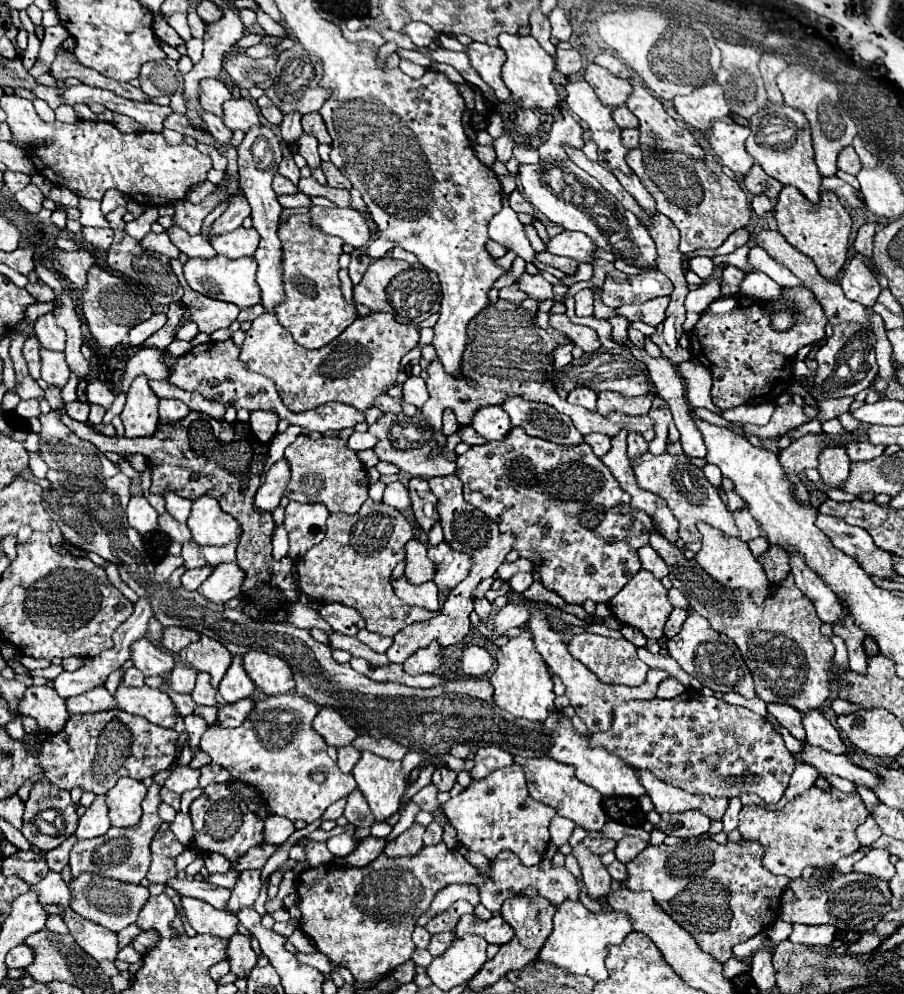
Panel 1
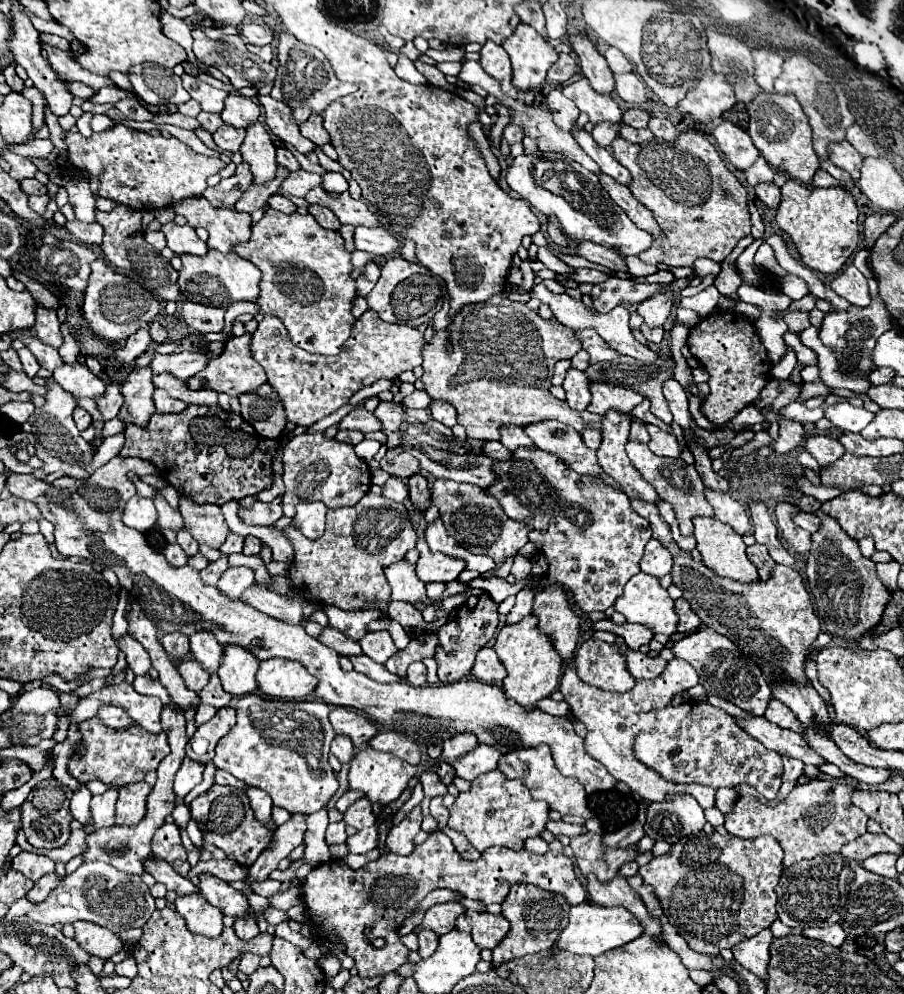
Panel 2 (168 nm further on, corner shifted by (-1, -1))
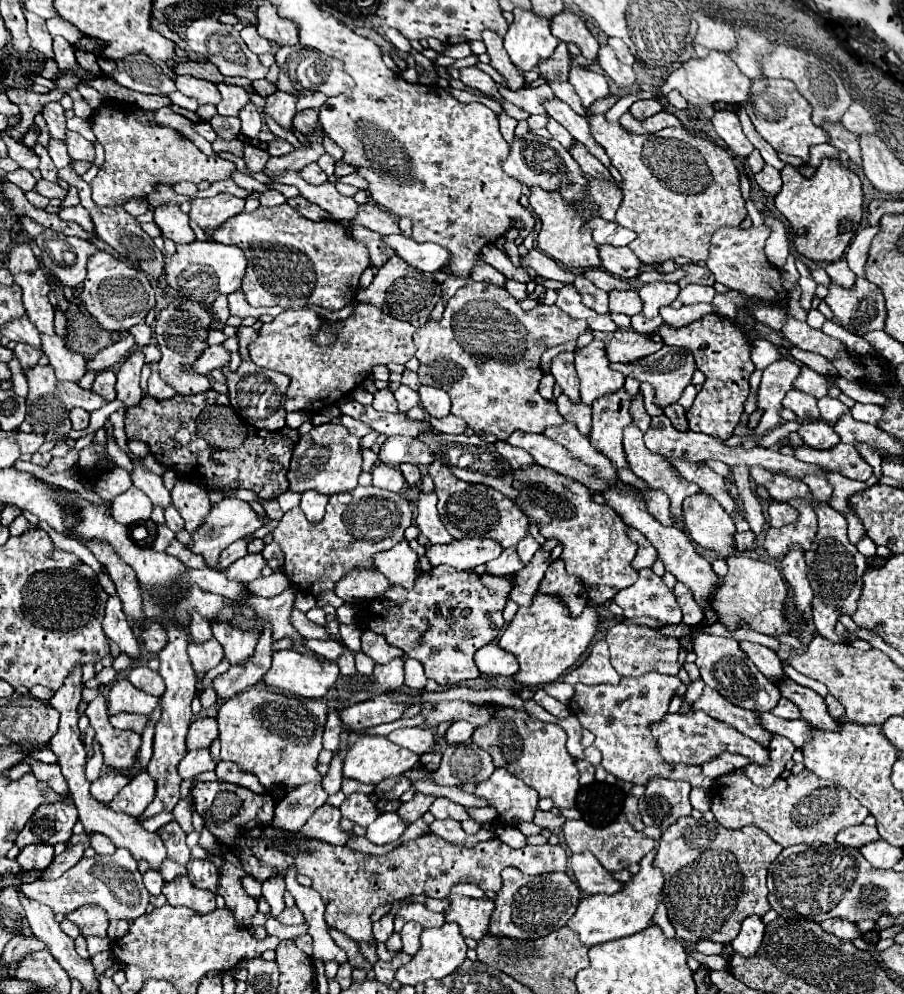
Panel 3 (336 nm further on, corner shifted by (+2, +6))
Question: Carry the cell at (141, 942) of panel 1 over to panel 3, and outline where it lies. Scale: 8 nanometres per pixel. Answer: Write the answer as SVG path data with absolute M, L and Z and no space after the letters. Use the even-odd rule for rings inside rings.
M110 951L102 952L94 955L91 959L94 966L96 977L112 967L115 959Z

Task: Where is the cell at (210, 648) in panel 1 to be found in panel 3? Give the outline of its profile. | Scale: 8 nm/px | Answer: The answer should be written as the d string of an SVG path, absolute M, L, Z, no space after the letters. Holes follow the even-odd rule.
M192 614L188 632L190 632L190 640L192 640L192 642L206 642L206 640L212 638L210 622L206 622L206 620L204 620L202 616L198 616L198 614Z

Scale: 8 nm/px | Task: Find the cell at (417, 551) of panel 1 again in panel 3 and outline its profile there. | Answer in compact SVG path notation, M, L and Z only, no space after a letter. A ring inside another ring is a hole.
M480 538L452 540L450 544L444 544L444 546L432 544L426 550L426 558L432 566L446 564L456 570L470 570L492 558L498 558L500 554L502 554L502 546Z

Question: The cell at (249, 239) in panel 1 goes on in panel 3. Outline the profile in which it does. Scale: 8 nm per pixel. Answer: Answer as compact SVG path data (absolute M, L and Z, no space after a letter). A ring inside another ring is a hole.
M218 194L212 198L194 198L190 218L206 232L222 226L234 214L244 210L244 200L232 194Z

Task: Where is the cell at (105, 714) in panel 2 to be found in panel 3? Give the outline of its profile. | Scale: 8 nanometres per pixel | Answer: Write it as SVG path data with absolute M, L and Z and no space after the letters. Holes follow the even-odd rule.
M120 712L120 714L112 714L108 716L110 718L110 724L114 728L120 728L120 730L132 730L132 732L142 732L144 724L148 718L142 718L140 714L126 714L126 712Z

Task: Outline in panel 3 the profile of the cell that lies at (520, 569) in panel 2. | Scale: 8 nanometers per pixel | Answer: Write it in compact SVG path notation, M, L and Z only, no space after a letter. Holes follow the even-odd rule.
M528 534L526 538L522 538L522 540L518 542L518 546L516 546L522 564L528 564L528 562L534 558L534 554L538 552L538 548L540 548L540 544L538 544L530 534Z

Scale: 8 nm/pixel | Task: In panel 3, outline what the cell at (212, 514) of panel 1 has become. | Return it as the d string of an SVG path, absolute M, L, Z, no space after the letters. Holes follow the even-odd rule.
M178 480L176 486L172 488L172 504L184 518L186 530L190 534L204 524L206 516L212 510L208 492L202 490L198 484L190 484L186 480Z

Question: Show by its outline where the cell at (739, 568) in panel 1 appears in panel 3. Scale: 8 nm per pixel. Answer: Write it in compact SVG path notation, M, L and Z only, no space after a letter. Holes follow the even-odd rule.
M696 494L684 502L684 522L688 536L702 548L720 556L736 554L734 520L706 494Z

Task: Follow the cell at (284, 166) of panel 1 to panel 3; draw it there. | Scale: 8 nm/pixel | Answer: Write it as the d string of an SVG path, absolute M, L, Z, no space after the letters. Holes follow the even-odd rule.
M274 140L268 144L268 154L270 156L284 156L284 154L290 154L294 148L292 144L288 144L286 140Z

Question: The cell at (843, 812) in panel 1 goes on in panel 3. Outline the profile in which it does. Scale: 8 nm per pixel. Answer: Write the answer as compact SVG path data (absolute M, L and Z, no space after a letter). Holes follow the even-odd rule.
M741 769L720 776L718 783L712 790L712 812L724 828L744 828L754 824L784 848L794 844L812 844L816 840L830 844L840 830L862 824L870 814L848 794L848 790L834 788L810 770L778 778L772 788L754 786Z

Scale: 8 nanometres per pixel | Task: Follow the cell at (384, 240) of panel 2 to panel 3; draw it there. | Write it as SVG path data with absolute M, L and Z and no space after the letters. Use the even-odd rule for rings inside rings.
M390 234L382 236L382 242L390 246L400 258L404 258L410 266L424 270L424 272L440 272L446 262L450 260L450 252L438 244L418 244L412 238L406 238L402 234Z

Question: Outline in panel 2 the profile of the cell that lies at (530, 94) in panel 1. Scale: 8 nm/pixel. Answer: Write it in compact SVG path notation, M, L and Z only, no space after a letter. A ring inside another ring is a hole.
M519 23L513 35L503 41L503 49L511 57L513 85L519 91L541 89L549 67L559 57L553 45L525 23Z

